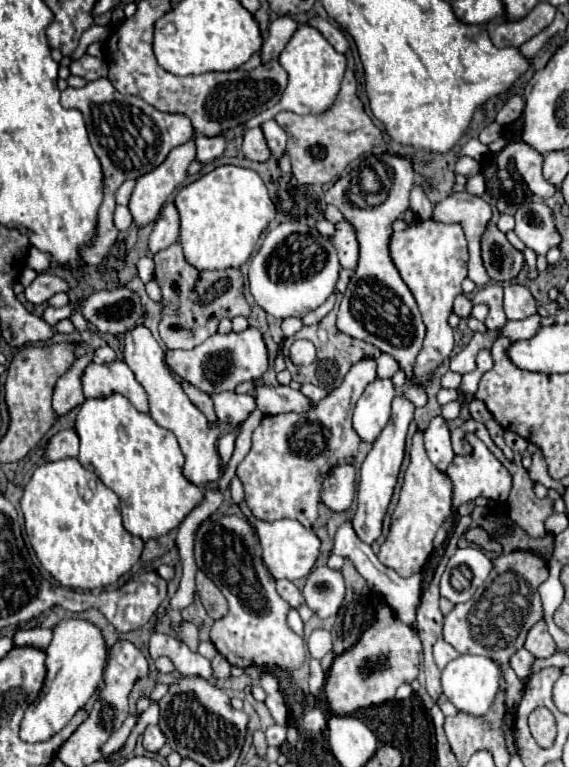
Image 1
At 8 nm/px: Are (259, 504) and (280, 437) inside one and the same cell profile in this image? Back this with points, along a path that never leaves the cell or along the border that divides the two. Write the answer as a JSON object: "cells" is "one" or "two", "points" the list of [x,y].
{"cells":"one","points":[[269,453]]}

